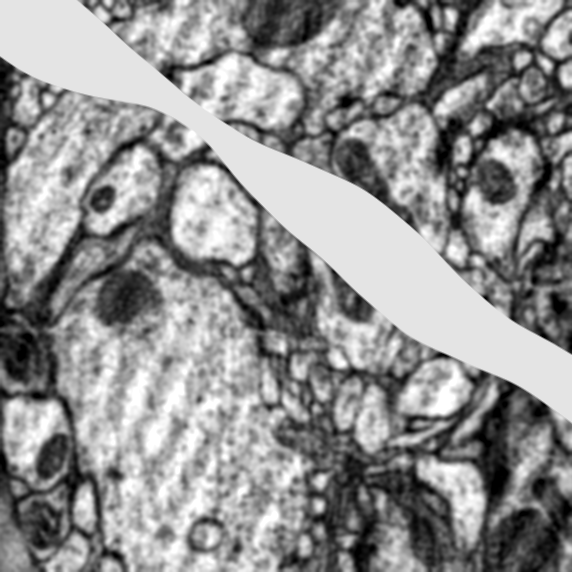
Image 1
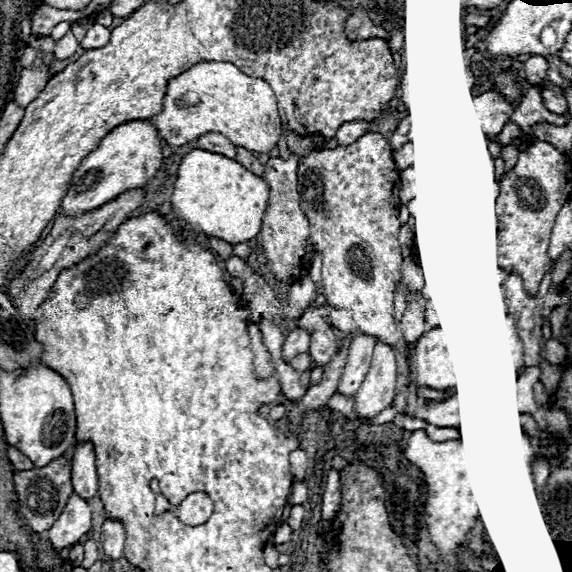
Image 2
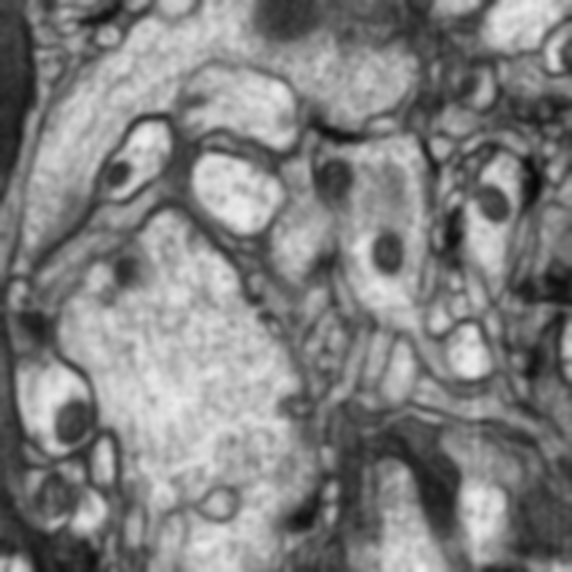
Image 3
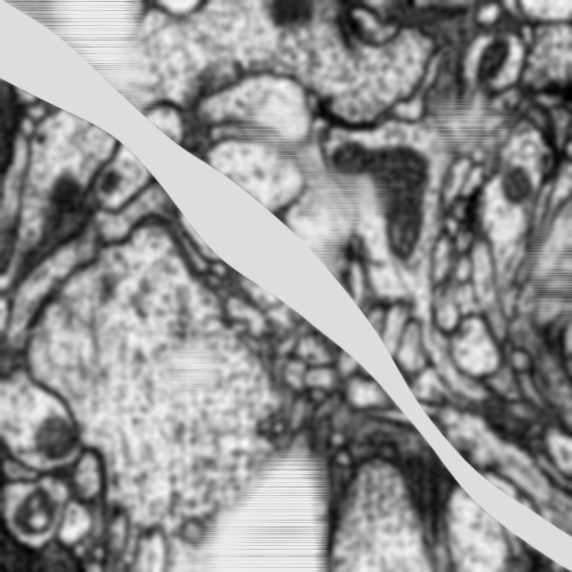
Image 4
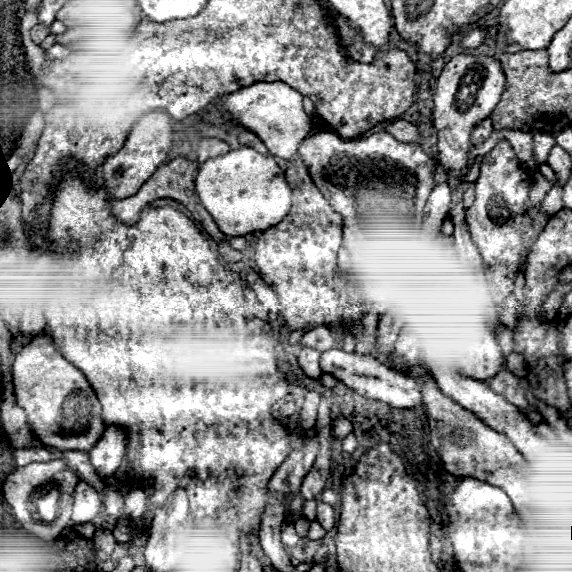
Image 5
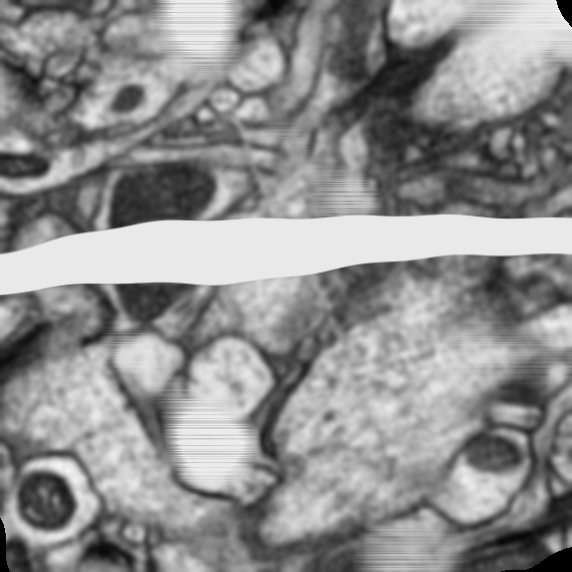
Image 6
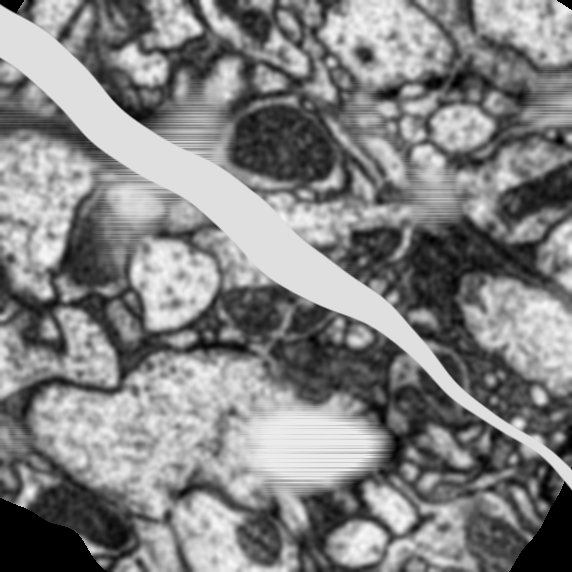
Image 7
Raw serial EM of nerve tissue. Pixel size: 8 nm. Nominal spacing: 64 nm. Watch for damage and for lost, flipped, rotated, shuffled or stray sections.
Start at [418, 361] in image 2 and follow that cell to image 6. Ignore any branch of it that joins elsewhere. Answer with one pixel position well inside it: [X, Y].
[263, 65]

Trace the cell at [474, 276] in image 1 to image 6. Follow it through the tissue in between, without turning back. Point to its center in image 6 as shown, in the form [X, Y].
[224, 98]

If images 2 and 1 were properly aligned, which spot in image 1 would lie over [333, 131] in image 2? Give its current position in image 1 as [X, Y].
[373, 100]

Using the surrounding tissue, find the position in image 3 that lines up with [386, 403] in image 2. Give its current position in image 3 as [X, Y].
[407, 399]

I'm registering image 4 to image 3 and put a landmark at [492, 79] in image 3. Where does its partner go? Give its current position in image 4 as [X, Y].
[518, 50]

